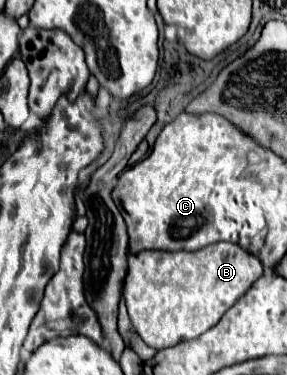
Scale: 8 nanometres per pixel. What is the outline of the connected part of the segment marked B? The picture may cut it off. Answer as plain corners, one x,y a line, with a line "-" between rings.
211,243
209,247
197,251
159,251
145,249
129,255
129,273
125,279
125,301
131,323
139,337
155,349
173,347
179,341
195,339
209,331
225,315
229,307
261,277
261,261
235,243

